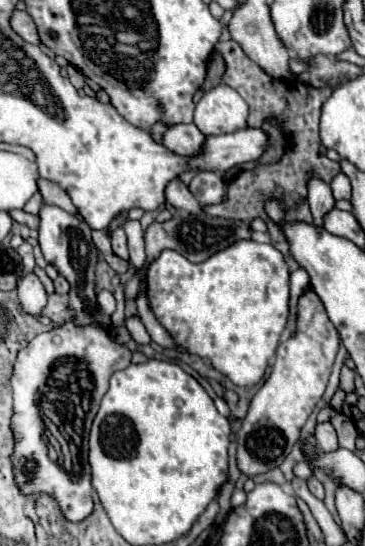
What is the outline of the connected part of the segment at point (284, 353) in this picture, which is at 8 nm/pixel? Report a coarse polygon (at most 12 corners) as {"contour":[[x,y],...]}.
{"contour":[[309,285],[237,433],[249,477],[281,465],[339,341]]}

